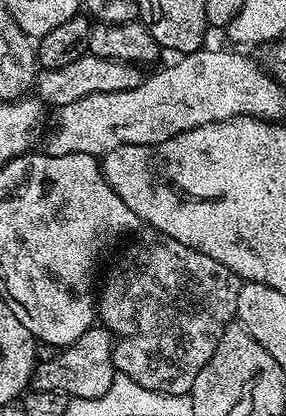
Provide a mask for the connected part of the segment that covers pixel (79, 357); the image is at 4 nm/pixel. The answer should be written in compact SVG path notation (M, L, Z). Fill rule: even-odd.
M92 327L85 331L71 345L62 346L56 357L48 361L40 360L35 372L31 375L31 385L41 391L57 391L67 398L97 399L105 393L117 376L113 363L113 347L115 346L111 332L102 327Z

